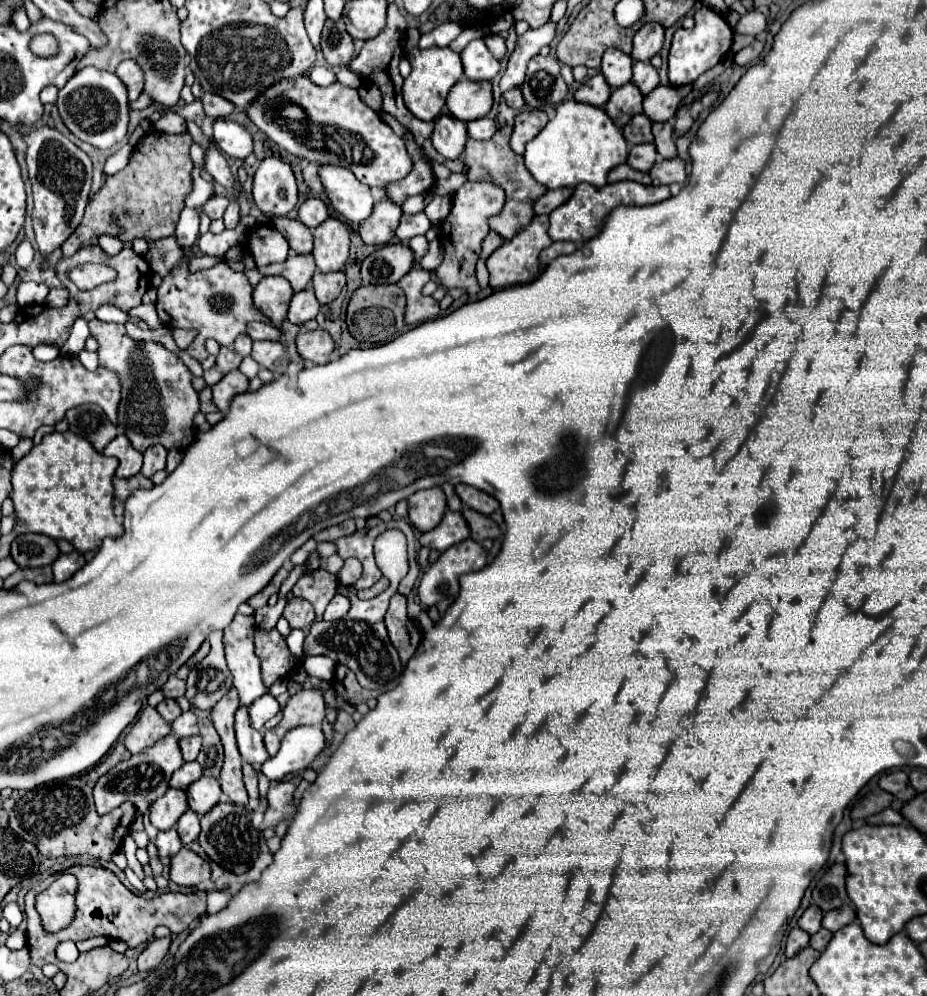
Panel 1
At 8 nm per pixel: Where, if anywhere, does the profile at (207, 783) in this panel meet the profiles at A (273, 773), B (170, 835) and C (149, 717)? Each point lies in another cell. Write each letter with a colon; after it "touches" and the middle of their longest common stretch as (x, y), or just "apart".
A: apart
B: apart
C: apart

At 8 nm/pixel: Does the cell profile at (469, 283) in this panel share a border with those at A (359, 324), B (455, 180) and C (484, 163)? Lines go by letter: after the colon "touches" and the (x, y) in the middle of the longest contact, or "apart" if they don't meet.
A: apart
B: touches (457, 188)
C: touches (503, 193)

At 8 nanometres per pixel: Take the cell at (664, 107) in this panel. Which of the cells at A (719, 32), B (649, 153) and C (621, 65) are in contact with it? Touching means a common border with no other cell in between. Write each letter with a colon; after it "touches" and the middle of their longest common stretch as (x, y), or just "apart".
A: touches (679, 86)
B: apart
C: apart

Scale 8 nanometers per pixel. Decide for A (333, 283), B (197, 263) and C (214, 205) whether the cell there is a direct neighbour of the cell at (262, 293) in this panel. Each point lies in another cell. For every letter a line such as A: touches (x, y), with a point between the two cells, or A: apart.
A: apart
B: apart
C: apart

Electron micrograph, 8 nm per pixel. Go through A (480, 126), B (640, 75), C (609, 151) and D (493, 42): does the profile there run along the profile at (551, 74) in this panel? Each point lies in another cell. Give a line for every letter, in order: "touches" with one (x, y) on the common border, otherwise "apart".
A: apart
B: apart
C: touches (556, 105)
D: apart

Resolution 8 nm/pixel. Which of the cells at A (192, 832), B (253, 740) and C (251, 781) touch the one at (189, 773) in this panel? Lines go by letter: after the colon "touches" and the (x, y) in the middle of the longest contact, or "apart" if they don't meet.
A: apart
B: apart
C: apart

